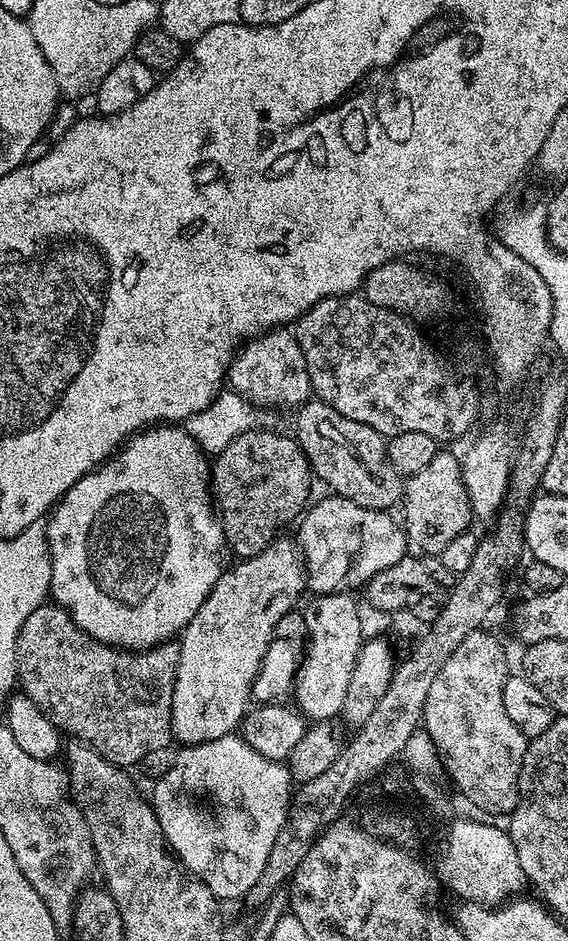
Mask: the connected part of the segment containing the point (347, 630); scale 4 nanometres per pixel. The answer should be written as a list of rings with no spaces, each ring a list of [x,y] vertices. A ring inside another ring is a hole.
[[[326,592],[308,604],[304,620],[308,623],[308,653],[296,673],[295,703],[299,711],[312,722],[332,722],[343,713],[350,676],[365,639],[359,626],[361,605],[348,592]]]

